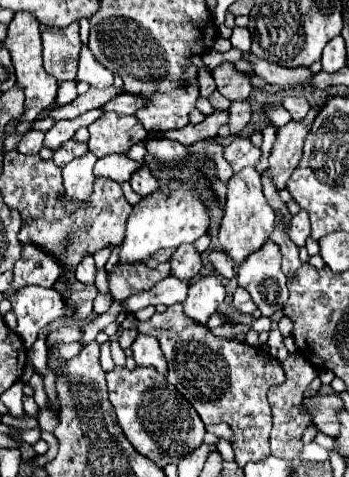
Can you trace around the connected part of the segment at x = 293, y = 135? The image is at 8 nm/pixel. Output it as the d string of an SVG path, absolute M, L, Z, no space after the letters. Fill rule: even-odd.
M312 107L312 111L302 121L290 121L288 125L280 127L276 133L276 143L272 147L272 153L268 157L270 167L262 177L270 177L276 189L284 189L286 181L290 179L292 171L296 169L300 157L302 157L302 143L306 133L310 131L310 125L314 121L318 107Z

